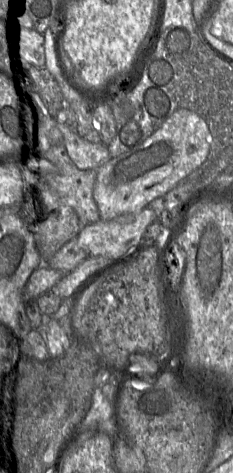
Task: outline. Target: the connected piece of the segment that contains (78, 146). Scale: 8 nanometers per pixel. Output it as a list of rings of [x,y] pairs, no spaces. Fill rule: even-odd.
[[[59,124],[65,149],[73,163],[80,169],[98,169],[111,155],[103,142],[91,142],[65,124]]]

